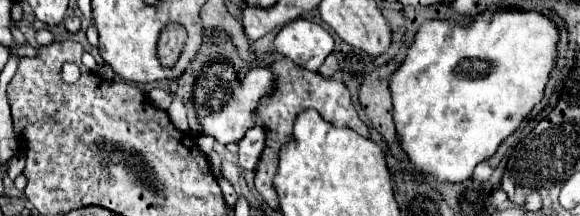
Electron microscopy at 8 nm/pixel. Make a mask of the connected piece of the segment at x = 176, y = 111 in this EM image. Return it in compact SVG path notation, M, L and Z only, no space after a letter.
M174 98L167 110L168 116L174 126L184 132L188 130L187 111L184 102L180 98Z

